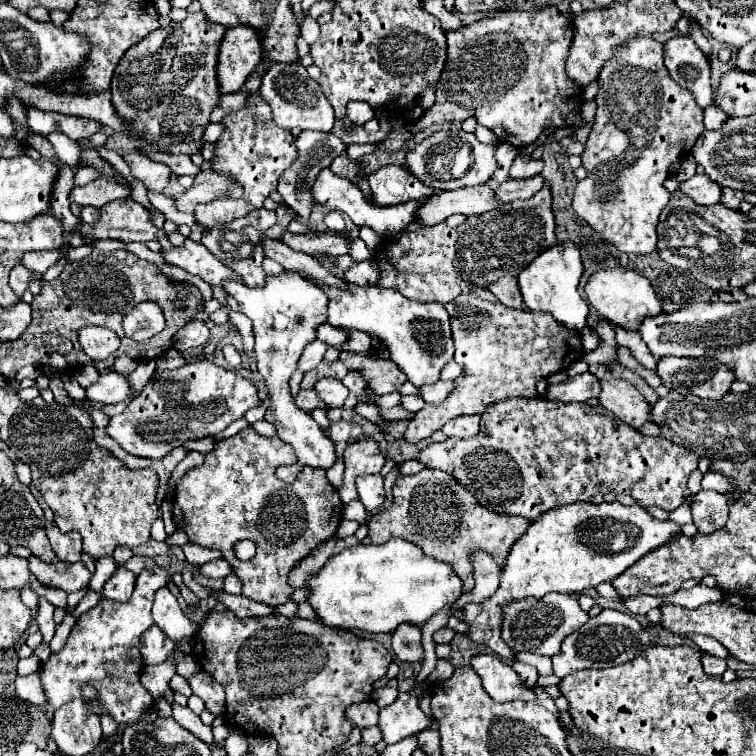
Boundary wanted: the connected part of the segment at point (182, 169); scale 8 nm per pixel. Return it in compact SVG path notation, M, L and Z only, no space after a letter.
M146 146L146 152L150 154L152 160L156 160L156 162L166 162L166 166L170 166L170 170L172 170L174 174L178 174L178 176L188 174L188 176L196 178L196 176L202 172L200 166L192 164L190 156L184 156L184 154L178 154L178 156L176 156L176 154L162 154L160 150L150 150L150 146Z

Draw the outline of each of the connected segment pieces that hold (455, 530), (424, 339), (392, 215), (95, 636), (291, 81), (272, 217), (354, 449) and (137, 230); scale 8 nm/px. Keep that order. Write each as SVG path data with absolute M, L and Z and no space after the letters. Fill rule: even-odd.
M422 470L412 476L398 476L392 506L368 520L368 534L374 544L384 544L390 538L400 536L420 546L428 556L450 562L464 582L464 592L468 592L474 588L472 566L468 560L470 550L486 550L494 556L498 566L504 566L510 546L524 534L526 526L526 518L490 514L490 510L478 506L464 486L458 486L454 478L448 478L448 474L442 474L442 470Z
M318 284L318 288L324 290L324 294L330 298L328 324L362 330L380 340L388 348L390 360L398 364L398 368L408 376L414 386L434 384L442 366L452 360L454 346L450 334L450 316L442 304L412 302L404 298L398 290L386 290L378 286L348 284L348 288L336 288L328 284Z
M330 168L320 170L320 174L316 176L316 180L314 180L314 184L312 184L312 198L314 198L314 202L324 204L324 206L328 206L328 208L332 208L332 210L342 210L342 212L346 212L346 216L348 216L356 226L368 226L368 228L372 228L372 230L374 230L376 234L380 234L380 236L392 236L392 234L398 234L402 228L406 228L412 220L416 220L418 208L420 208L422 202L424 202L424 200L410 200L410 202L404 202L404 204L398 204L398 206L384 206L384 208L380 208L380 206L370 206L370 204L364 200L364 196L362 196L362 192L360 192L358 186L354 186L354 184L352 184L350 180L346 180L346 178L340 178L340 176L332 174Z
M144 568L136 578L136 588L128 602L102 598L92 610L84 612L76 620L64 648L60 652L52 652L40 668L40 682L46 696L44 708L52 706L54 710L58 710L72 700L82 700L88 704L88 710L92 714L110 714L118 724L132 724L144 716L154 700L140 682L140 670L144 668L140 656L140 636L154 624L150 614L154 592L166 586L168 580L170 574L164 568ZM84 684L90 684L98 692L96 700L84 698Z
M300 62L294 64L272 64L266 74L262 76L262 86L258 90L260 98L264 102L270 104L272 108L272 116L274 122L280 128L292 130L292 128L300 128L300 130L320 130L320 132L330 132L330 128L334 126L334 110L330 106L330 102L326 100L326 96L322 94L318 82L314 82L306 68Z
M258 208L258 210L252 210L244 218L230 222L230 226L212 228L210 234L206 238L202 238L202 244L208 250L212 250L212 254L218 260L222 260L222 264L226 264L230 270L234 270L234 274L238 274L248 288L258 288L258 286L266 284L266 274L262 270L264 252L262 252L262 246L258 242L260 242L260 234L274 224L276 224L276 214L272 210Z
M362 438L344 450L344 478L338 494L344 504L358 498L356 478L362 474L378 474L386 462L378 444L372 438Z
M132 198L108 202L102 208L100 222L96 226L82 224L82 236L92 234L96 240L122 240L122 242L160 242L162 252L172 250L172 244L162 228L156 228L150 218L150 210Z

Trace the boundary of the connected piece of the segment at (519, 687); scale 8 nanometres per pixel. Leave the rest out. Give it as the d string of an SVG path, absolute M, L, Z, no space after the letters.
M492 654L474 656L470 666L480 676L484 690L494 702L510 702L510 700L536 702L536 692L528 688L520 680L520 676L512 670L512 666L502 662L500 658Z

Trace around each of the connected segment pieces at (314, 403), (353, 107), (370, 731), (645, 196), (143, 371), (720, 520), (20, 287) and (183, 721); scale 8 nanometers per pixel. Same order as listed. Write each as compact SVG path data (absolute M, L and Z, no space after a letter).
M300 390L298 398L296 398L296 404L298 404L302 410L306 410L306 412L310 412L310 410L314 410L314 408L326 408L326 406L322 406L322 402L318 402L314 390Z
M350 102L348 108L350 108L350 114L348 114L350 122L356 126L362 126L366 120L374 118L374 114L376 114L376 110L372 106L368 106L366 102Z
M372 726L372 728L366 728L362 730L362 740L360 740L360 746L374 746L382 740L382 734L378 734L378 726Z
M630 38L626 40L622 46L618 46L614 50L614 58L606 60L600 74L598 74L598 96L596 96L596 120L594 120L594 126L592 126L592 132L588 136L588 142L586 142L586 148L582 152L582 166L586 168L588 176L584 180L578 182L576 190L574 190L574 200L572 200L572 208L574 212L584 218L606 242L610 242L614 248L618 248L620 252L626 252L626 254L650 254L656 250L656 224L658 224L658 216L662 212L662 208L668 204L668 198L670 198L670 192L664 188L664 180L670 176L670 166L680 162L682 158L690 156L698 136L704 132L704 124L702 124L702 108L694 102L694 98L690 98L690 92L688 90L682 90L682 86L678 86L672 78L670 78L670 72L666 70L664 66L664 56L662 56L662 44L654 38Z
M155 359L149 360L147 362L140 362L135 371L128 376L130 384L132 384L132 388L134 388L136 394L139 394L143 387L150 381L155 369Z
M700 490L692 496L692 518L700 534L710 534L726 524L728 498L710 490Z
M14 266L12 268L12 272L10 272L10 288L14 290L14 294L16 296L22 296L22 292L26 290L26 284L28 284L28 280L34 276L34 272L30 272L30 270L26 270L24 266Z
M172 704L172 710L174 710L174 714L172 714L174 720L176 720L182 728L194 732L194 734L196 734L200 740L204 740L206 744L212 744L212 742L214 742L212 732L210 732L210 726L204 726L202 720L200 720L200 716L196 716L188 706Z

